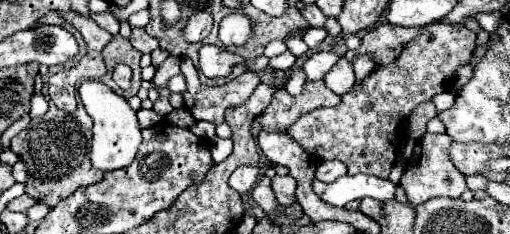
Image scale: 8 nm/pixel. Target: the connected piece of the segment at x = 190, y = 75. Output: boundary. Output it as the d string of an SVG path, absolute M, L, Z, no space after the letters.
M189 59L181 61L181 73L185 75L187 81L187 93L183 95L187 109L195 119L209 123L223 123L225 111L229 107L245 103L259 85L259 75L251 71L245 71L243 75L219 87L203 85L197 77L197 69Z

